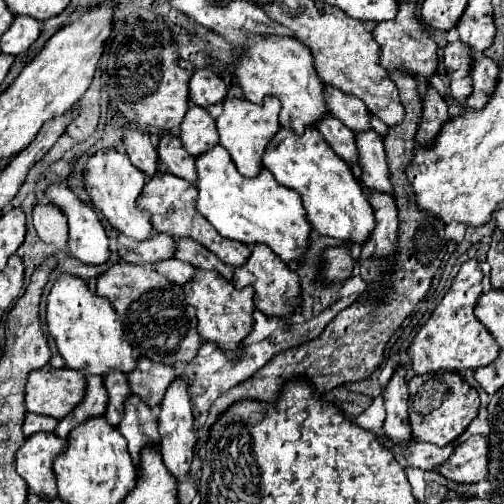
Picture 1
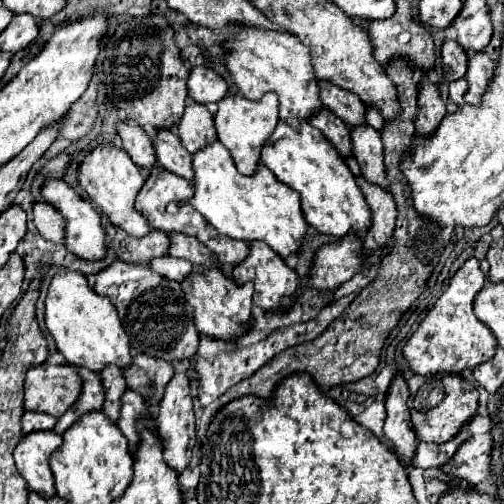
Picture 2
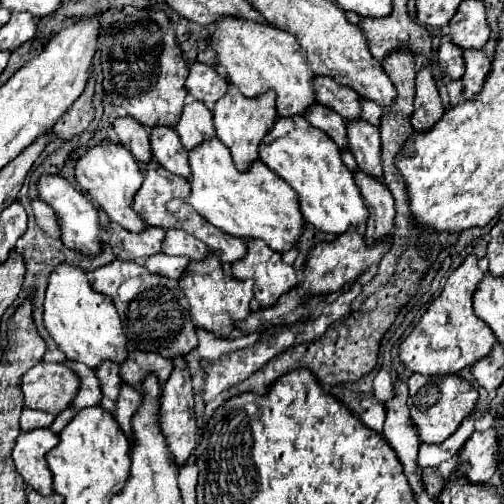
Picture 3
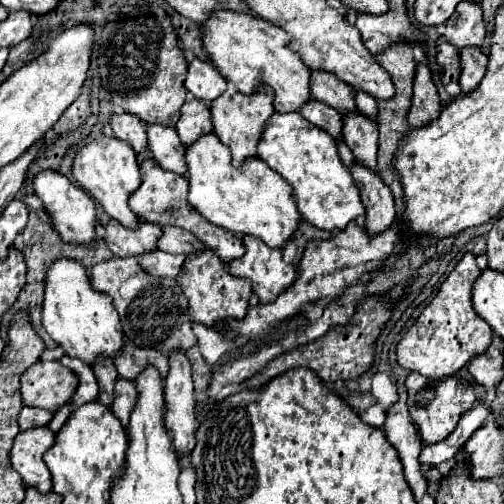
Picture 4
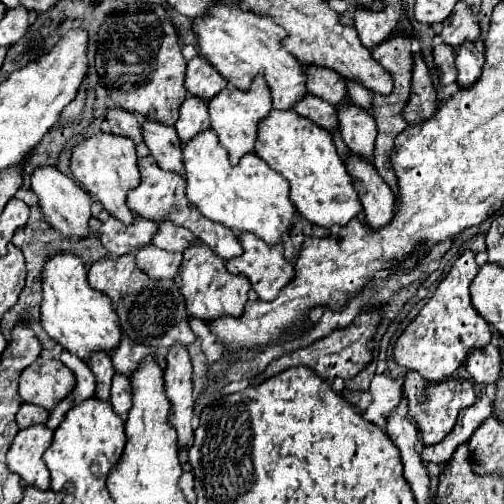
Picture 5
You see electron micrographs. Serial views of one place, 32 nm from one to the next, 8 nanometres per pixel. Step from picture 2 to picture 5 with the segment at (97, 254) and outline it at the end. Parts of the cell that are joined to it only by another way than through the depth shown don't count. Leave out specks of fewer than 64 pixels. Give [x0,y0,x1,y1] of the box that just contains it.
[32,166,92,238]

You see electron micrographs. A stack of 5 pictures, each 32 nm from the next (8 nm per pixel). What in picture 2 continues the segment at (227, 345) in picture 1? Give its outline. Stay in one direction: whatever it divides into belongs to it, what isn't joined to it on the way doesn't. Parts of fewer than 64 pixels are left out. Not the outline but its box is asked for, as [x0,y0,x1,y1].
[180,264,252,340]

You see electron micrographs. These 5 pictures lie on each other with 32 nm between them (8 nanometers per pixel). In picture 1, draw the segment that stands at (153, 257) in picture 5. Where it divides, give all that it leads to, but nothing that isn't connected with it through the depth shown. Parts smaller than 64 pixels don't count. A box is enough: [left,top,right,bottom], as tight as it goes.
[154,258,194,284]

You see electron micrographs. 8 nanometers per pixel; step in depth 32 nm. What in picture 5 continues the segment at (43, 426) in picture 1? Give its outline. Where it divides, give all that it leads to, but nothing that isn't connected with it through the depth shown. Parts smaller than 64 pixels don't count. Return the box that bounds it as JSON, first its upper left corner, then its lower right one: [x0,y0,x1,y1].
[16,404,48,428]

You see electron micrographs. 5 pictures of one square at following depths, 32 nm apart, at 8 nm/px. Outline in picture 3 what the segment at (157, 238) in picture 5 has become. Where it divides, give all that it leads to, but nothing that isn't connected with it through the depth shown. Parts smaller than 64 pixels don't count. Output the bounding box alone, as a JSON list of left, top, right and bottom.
[162,228,208,260]

